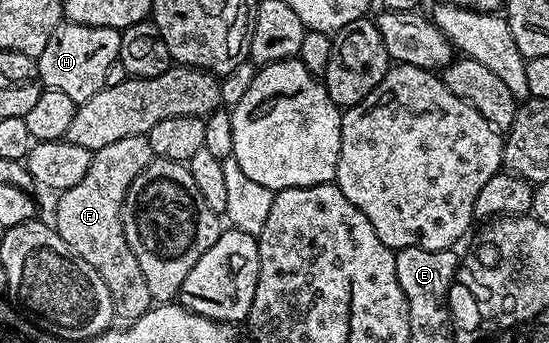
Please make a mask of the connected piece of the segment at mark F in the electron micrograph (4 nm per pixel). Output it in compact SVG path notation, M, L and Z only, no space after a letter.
M147 135L122 137L122 141L114 141L114 145L93 151L86 177L82 177L78 185L59 192L57 198L60 200L56 203L56 232L79 259L98 269L98 277L102 277L106 289L110 289L112 314L117 320L124 319L120 321L142 317L154 306L138 257L134 257L126 241L123 217L124 198L134 177L152 164L153 158Z

